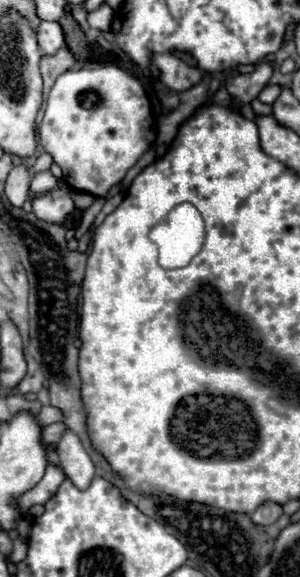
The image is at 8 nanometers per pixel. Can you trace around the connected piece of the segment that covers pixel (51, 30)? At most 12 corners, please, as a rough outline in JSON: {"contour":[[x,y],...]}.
{"contour":[[40,21],[38,45],[42,55],[64,47],[60,23]]}

